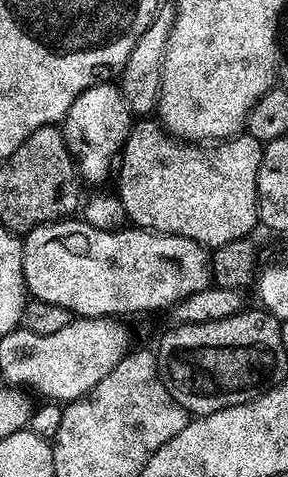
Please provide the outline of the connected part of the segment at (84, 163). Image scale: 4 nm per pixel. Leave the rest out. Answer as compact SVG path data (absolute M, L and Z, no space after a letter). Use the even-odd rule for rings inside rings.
M113 81L97 82L85 90L72 104L66 113L62 135L66 137L66 147L74 157L79 175L87 182L102 182L111 177L112 167L119 157L122 146L130 134L132 111L121 89ZM114 85L114 86L113 86ZM111 165L111 166L110 166Z

